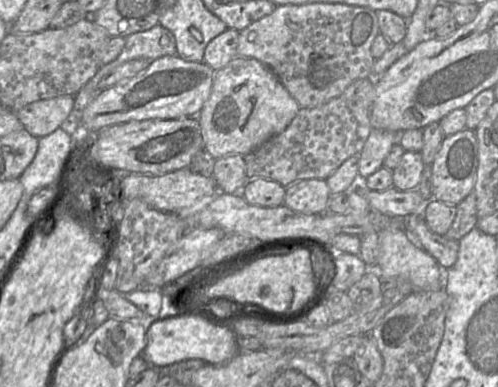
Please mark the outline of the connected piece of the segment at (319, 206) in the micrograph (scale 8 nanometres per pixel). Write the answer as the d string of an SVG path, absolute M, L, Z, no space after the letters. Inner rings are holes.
M303 179L286 187L284 204L304 214L323 214L328 211L331 196L326 180Z

